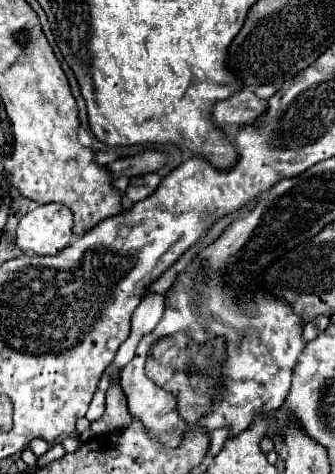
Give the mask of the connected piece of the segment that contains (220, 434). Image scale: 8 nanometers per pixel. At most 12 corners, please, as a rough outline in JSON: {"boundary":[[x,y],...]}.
{"boundary":[[216,429],[210,433],[210,451],[214,457],[226,443],[228,429]]}

